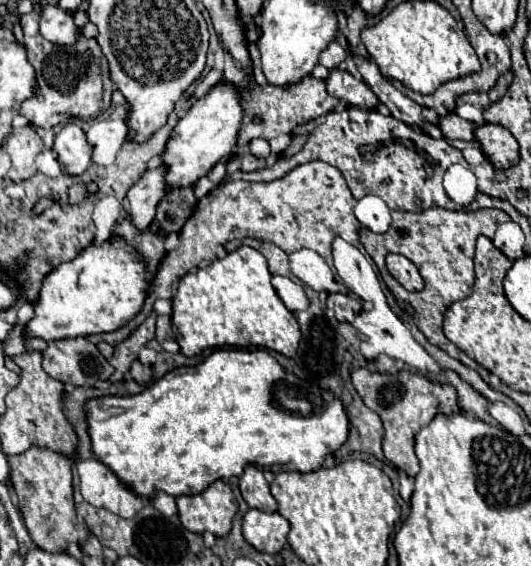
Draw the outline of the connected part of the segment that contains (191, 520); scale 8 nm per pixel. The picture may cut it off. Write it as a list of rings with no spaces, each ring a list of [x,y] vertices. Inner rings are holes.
[[[225,481],[211,483],[203,493],[177,497],[179,519],[193,533],[213,533],[225,537],[231,531],[231,521],[237,513],[235,495]]]

